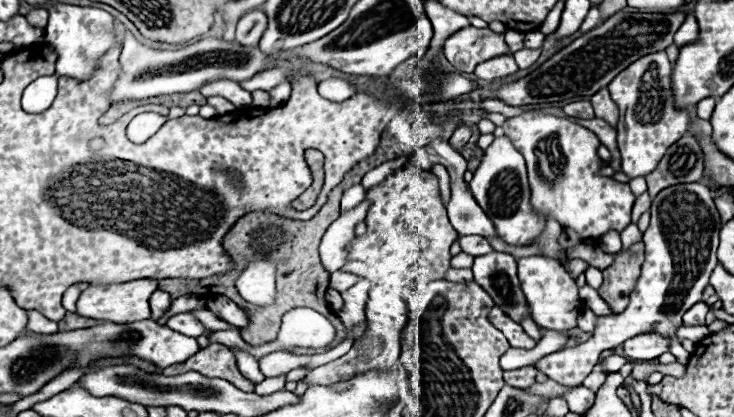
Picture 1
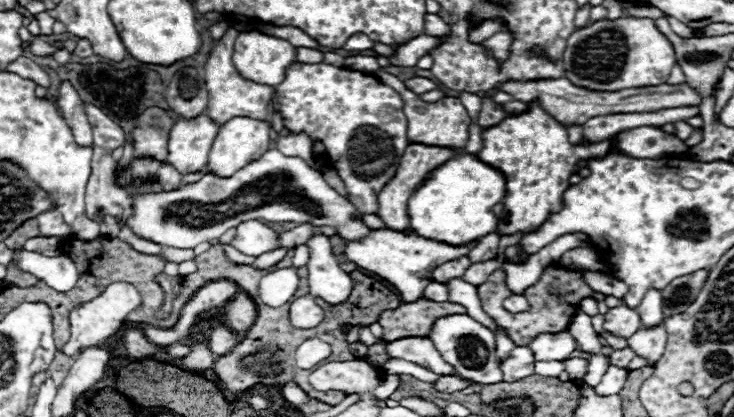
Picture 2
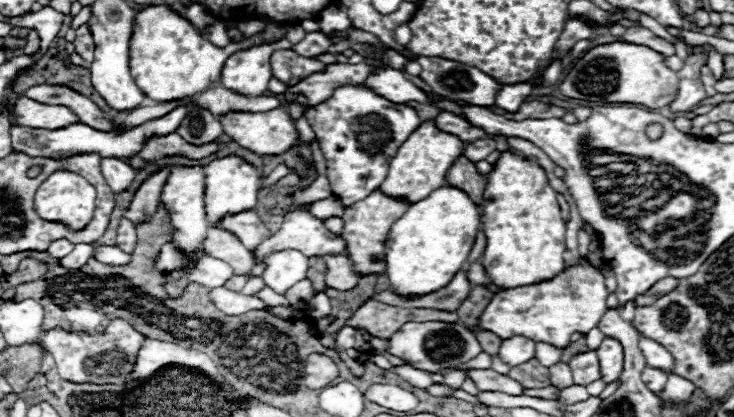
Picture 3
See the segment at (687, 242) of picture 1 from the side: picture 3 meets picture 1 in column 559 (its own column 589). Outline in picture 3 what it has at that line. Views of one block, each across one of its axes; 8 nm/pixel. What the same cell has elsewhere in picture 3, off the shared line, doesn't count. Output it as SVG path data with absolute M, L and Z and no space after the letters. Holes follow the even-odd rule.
M588 350L584 354L576 354L572 356L572 360L568 362L574 374L574 382L576 384L590 384L592 380L600 378L600 364L598 364L598 356L594 350Z

